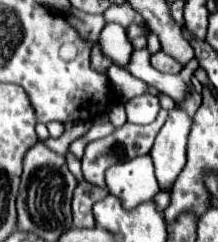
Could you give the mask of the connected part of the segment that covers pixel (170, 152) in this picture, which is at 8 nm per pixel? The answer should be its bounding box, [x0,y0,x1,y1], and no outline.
[150,106,192,192]

